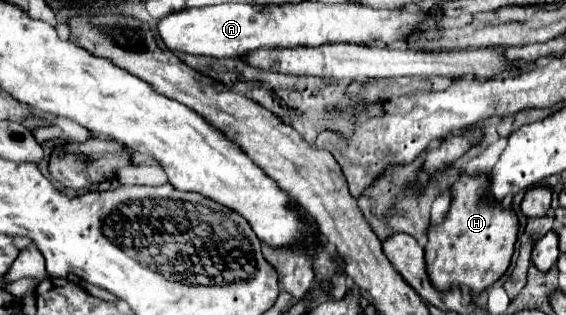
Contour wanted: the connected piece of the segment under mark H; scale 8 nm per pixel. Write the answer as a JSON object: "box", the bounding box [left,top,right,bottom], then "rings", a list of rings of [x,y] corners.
{"box":[426,175,518,295],"rings":[[[460,175],[452,185],[452,207],[442,225],[428,229],[426,271],[438,291],[450,291],[454,285],[480,295],[494,285],[510,265],[518,233],[518,217],[512,209],[498,209],[498,203],[488,201],[488,175]]]}

